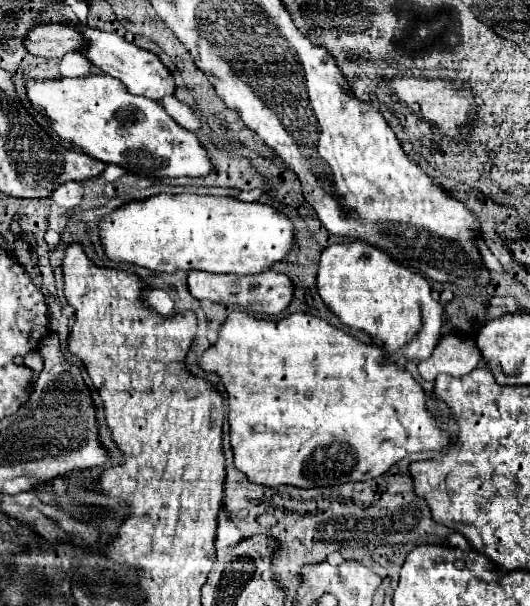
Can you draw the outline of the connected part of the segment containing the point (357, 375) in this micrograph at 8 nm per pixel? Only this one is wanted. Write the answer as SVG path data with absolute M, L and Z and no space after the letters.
M232 311L228 319L224 321L218 341L202 355L198 357L198 363L204 371L214 371L222 377L228 393L228 423L230 423L230 445L234 451L234 465L248 475L252 483L258 485L294 485L294 487L332 487L342 485L348 481L370 481L382 473L386 473L392 465L396 465L400 459L404 459L410 453L418 451L440 451L450 445L450 433L440 427L440 421L434 411L426 407L426 391L422 385L406 371L400 369L396 363L384 363L386 353L378 345L366 345L354 337L350 337L346 331L332 327L320 317L308 315L308 313L294 313L280 321L268 321L268 319L256 319L244 311Z

